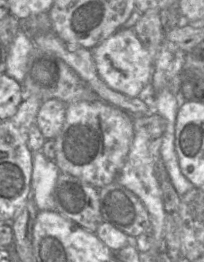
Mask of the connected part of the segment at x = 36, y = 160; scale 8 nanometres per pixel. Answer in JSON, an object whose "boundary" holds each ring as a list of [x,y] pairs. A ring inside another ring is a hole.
{"boundary":[[[42,151],[33,153],[31,189],[39,211],[55,210],[53,191],[60,173],[55,161],[47,159]]]}

